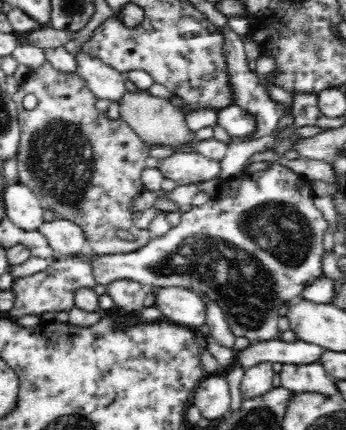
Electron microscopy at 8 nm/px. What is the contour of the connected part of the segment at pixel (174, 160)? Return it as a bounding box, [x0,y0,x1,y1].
[159,153,221,185]

